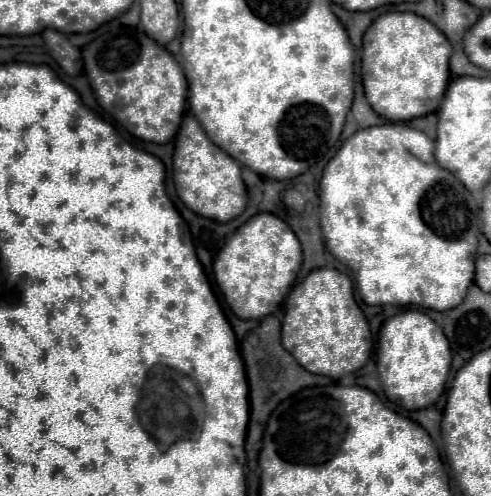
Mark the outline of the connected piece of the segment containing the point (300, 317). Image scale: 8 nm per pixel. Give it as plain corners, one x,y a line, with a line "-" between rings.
315,269
288,296
281,328
283,347
307,371
327,375
343,386
355,384
356,372
372,355
373,338
369,323
354,299
351,279
337,269

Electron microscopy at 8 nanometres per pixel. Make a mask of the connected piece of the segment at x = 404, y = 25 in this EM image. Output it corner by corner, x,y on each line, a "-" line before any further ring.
389,11
381,15
363,37
363,87
375,113
389,121
411,121
433,113
449,83
451,43
425,17

